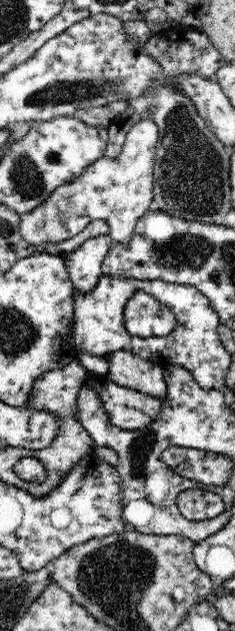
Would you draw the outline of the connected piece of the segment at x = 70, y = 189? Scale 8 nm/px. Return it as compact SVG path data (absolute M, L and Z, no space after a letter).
M153 120L138 121L127 132L120 156L114 159L106 156L100 157L100 160L90 164L78 178L74 178L68 184L62 184L60 188L56 188L56 192L52 192L48 200L33 208L32 212L22 215L19 227L20 235L30 245L57 243L75 237L96 220L104 220L109 225L109 234L113 242L128 244L135 235L138 220L148 212L154 199L155 148L158 135L159 130Z

